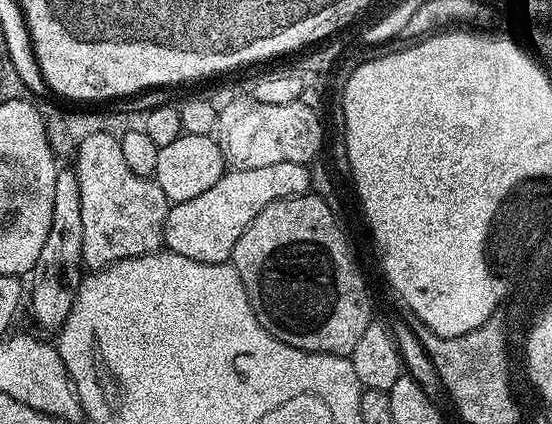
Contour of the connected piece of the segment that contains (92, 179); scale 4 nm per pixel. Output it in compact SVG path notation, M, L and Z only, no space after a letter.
M96 132L74 151L74 169L82 195L82 262L89 271L102 270L114 262L159 251L169 200L152 178L143 178L126 165L122 144L115 133Z

